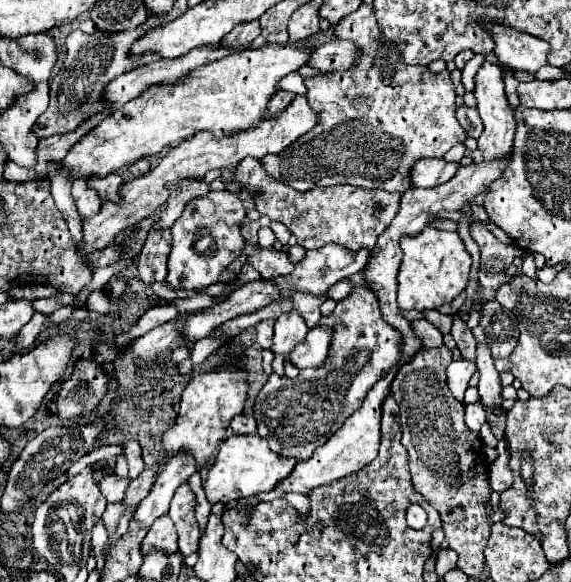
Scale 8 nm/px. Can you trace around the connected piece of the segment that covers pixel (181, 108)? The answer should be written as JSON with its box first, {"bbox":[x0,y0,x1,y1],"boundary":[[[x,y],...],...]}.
{"bbox":[64,41,310,179],"boundary":[[[308,41],[286,43],[284,47],[272,47],[268,43],[260,49],[232,53],[220,61],[198,67],[184,83],[152,85],[140,97],[116,107],[104,123],[80,139],[64,157],[64,165],[78,179],[88,179],[90,175],[104,177],[138,159],[156,155],[164,147],[176,147],[180,141],[192,139],[192,135],[200,131],[224,137],[252,129],[264,121],[264,109],[278,91],[278,81],[308,65],[310,57]]]}

